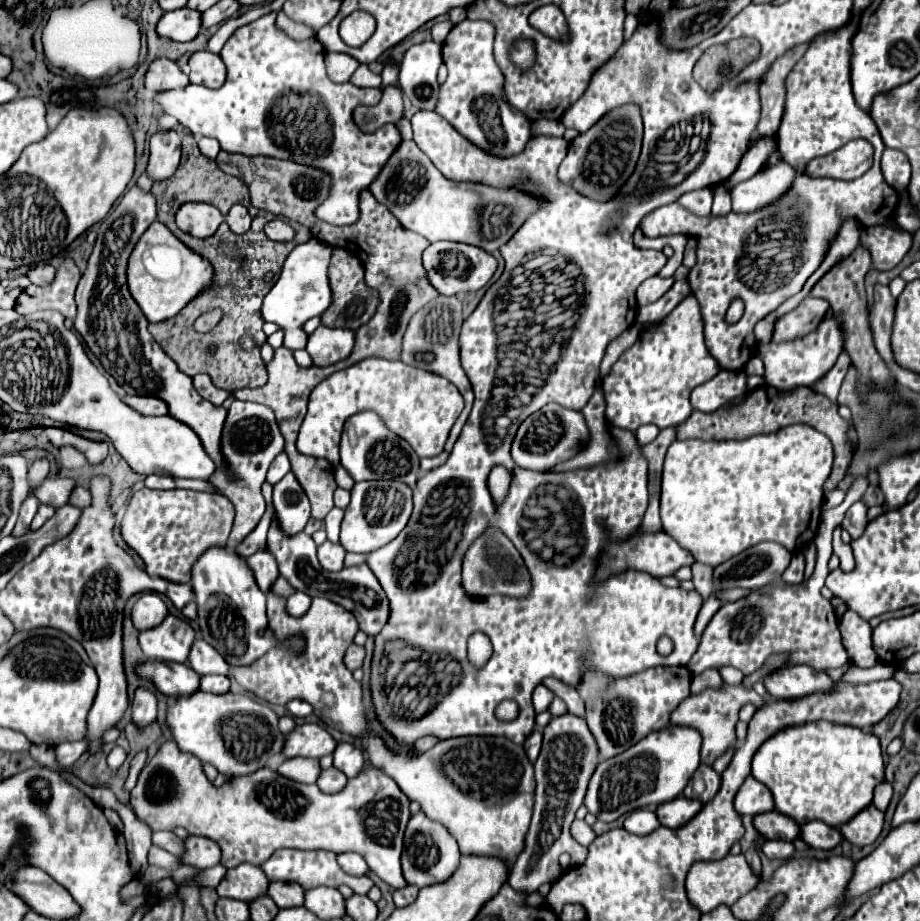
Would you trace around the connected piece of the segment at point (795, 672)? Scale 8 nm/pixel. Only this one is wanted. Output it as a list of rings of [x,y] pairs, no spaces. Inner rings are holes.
[[[790,666],[772,672],[764,678],[764,686],[772,700],[800,700],[812,694],[828,694],[836,688],[826,672],[816,672],[808,666]]]

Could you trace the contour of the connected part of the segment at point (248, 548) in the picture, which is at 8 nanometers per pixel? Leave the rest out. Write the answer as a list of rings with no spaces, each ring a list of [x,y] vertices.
[[[268,506],[264,518],[260,520],[260,524],[238,544],[236,552],[244,558],[248,558],[252,552],[258,552],[258,550],[264,550],[266,546],[266,532],[268,532],[268,526],[270,526],[270,518],[272,518],[272,508]]]

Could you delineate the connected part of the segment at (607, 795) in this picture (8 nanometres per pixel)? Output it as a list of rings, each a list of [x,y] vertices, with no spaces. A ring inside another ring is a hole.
[[[666,726],[660,732],[648,734],[636,746],[628,748],[616,758],[600,762],[590,780],[586,794],[588,812],[596,814],[602,822],[614,822],[626,812],[650,804],[664,804],[682,794],[688,780],[700,766],[700,734],[692,728]]]

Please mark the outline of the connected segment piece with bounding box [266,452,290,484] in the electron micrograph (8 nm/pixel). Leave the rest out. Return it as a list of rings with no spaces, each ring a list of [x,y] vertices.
[[[280,452],[276,458],[274,458],[274,462],[270,464],[270,470],[268,470],[268,482],[270,484],[276,484],[286,472],[290,470],[290,462],[288,462],[288,456],[284,454],[284,452]]]

